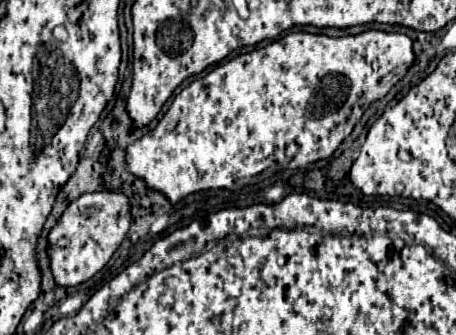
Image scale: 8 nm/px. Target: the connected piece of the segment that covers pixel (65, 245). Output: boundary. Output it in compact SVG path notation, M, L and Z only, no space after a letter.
M96 191L84 193L72 201L62 215L62 221L50 231L48 255L56 285L80 285L94 277L114 255L130 229L130 201L124 193Z

